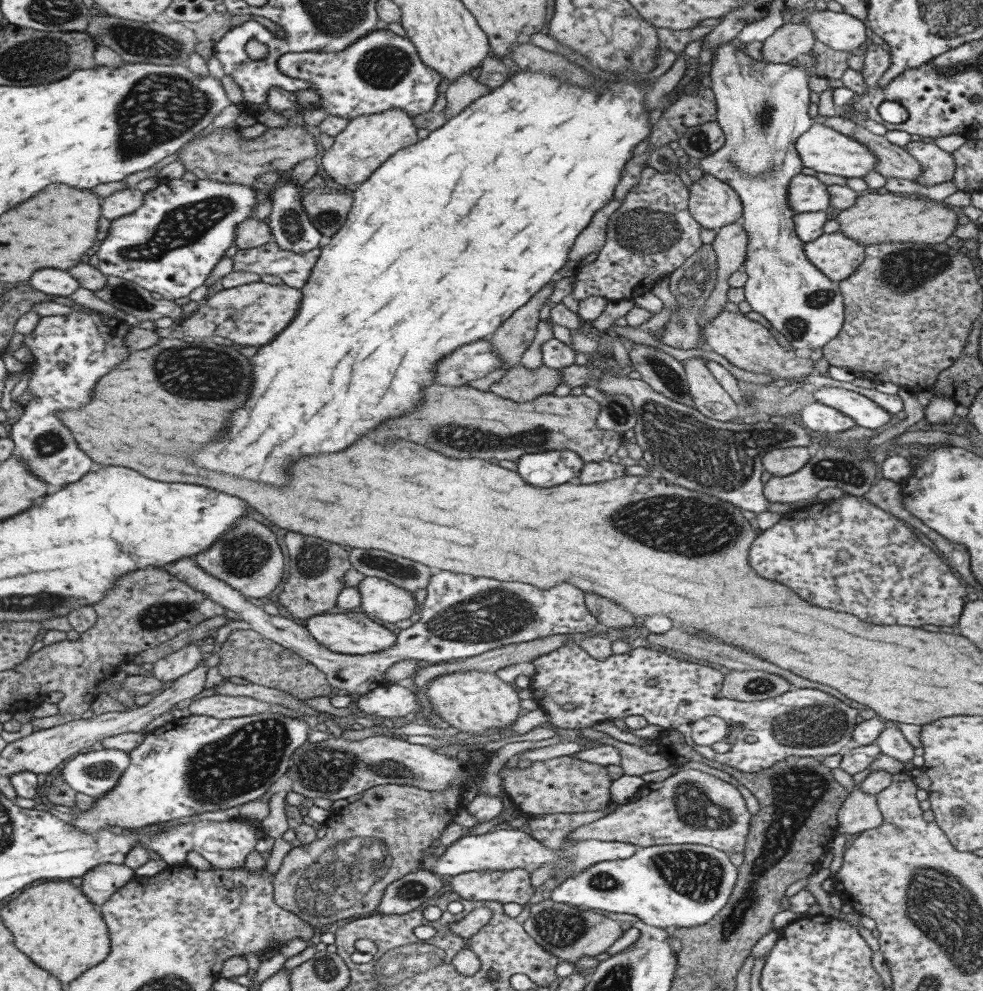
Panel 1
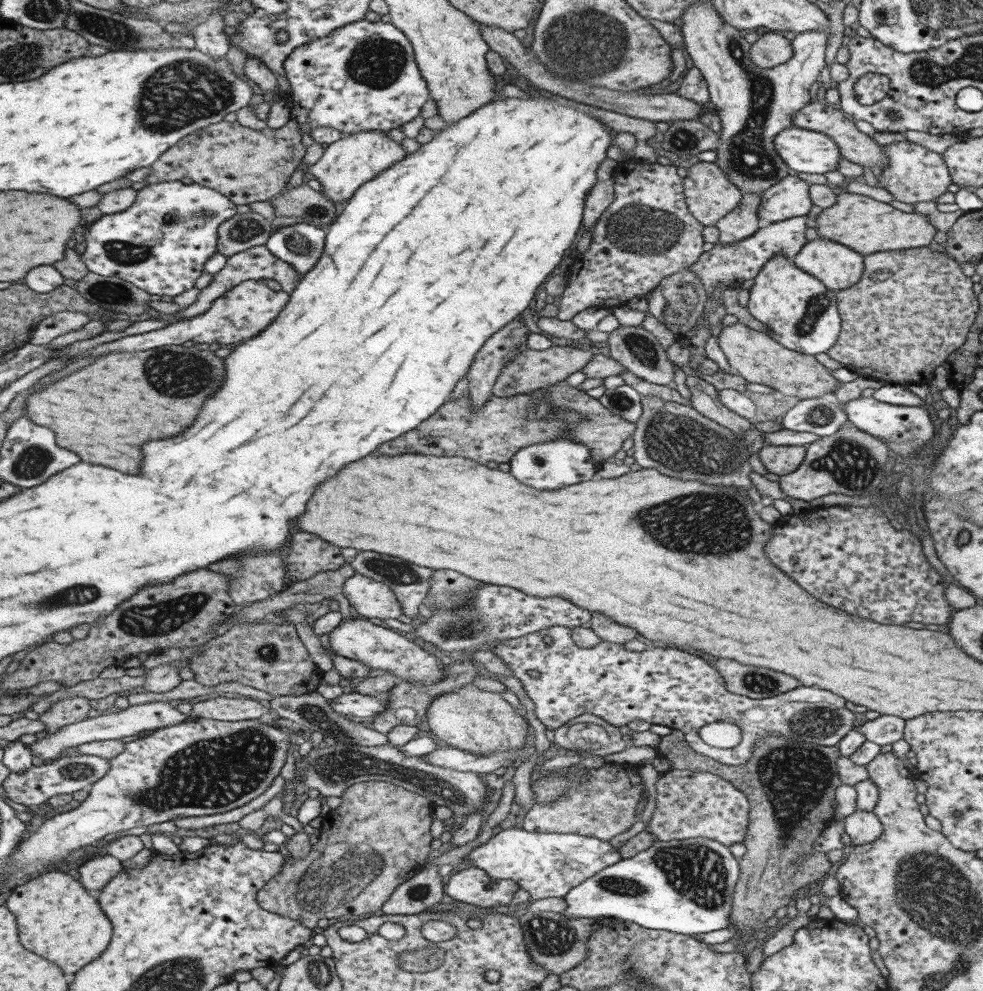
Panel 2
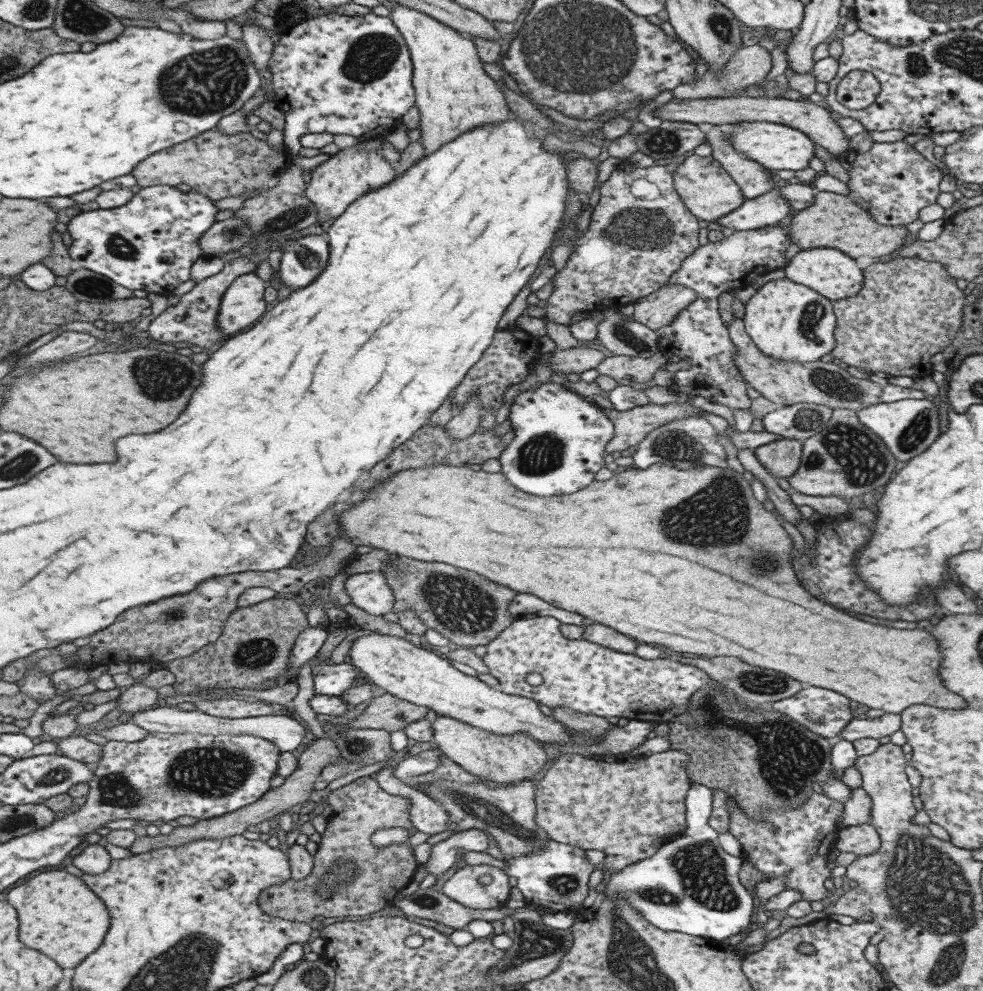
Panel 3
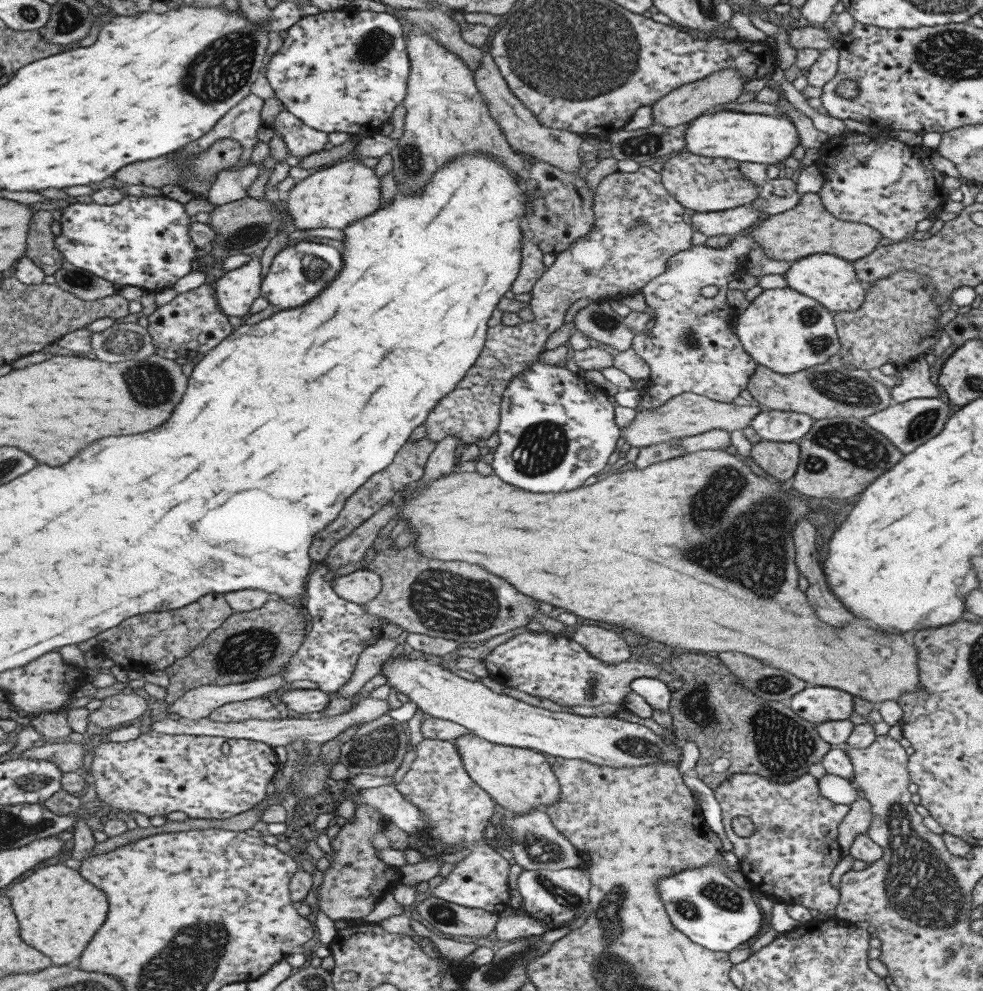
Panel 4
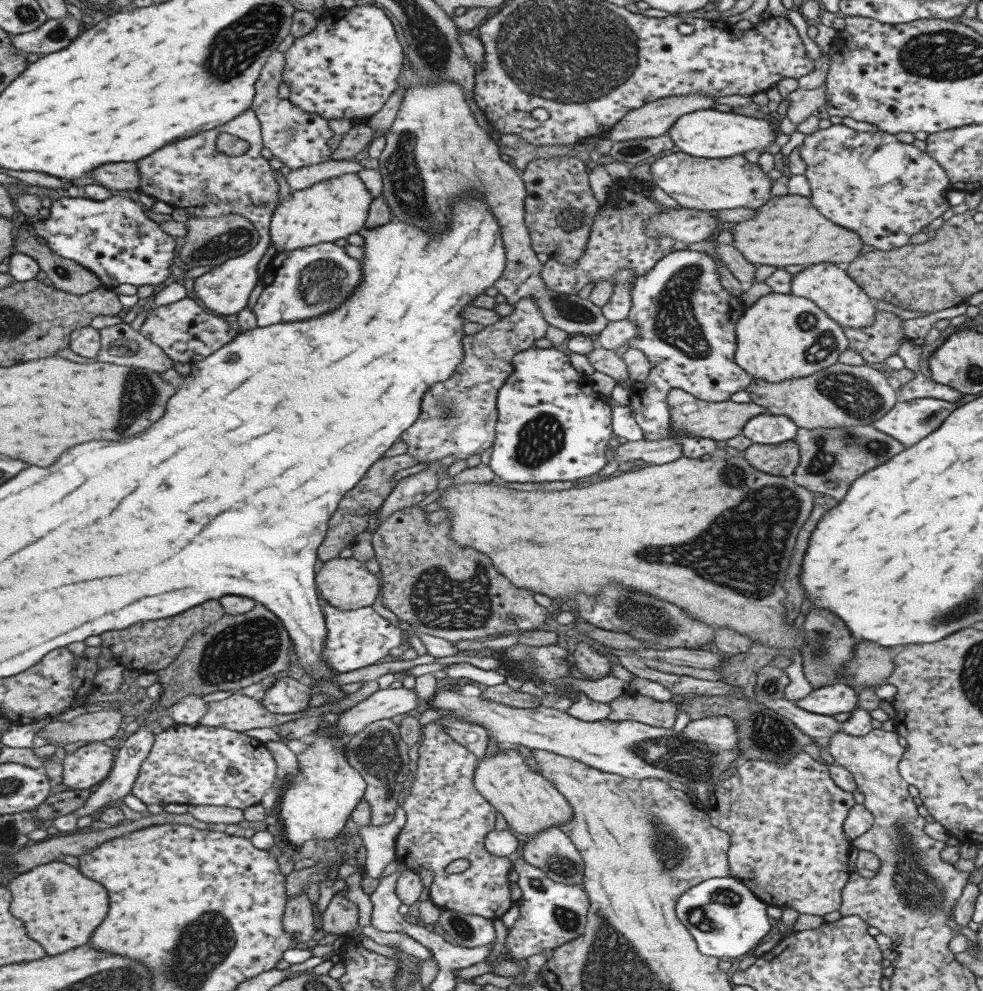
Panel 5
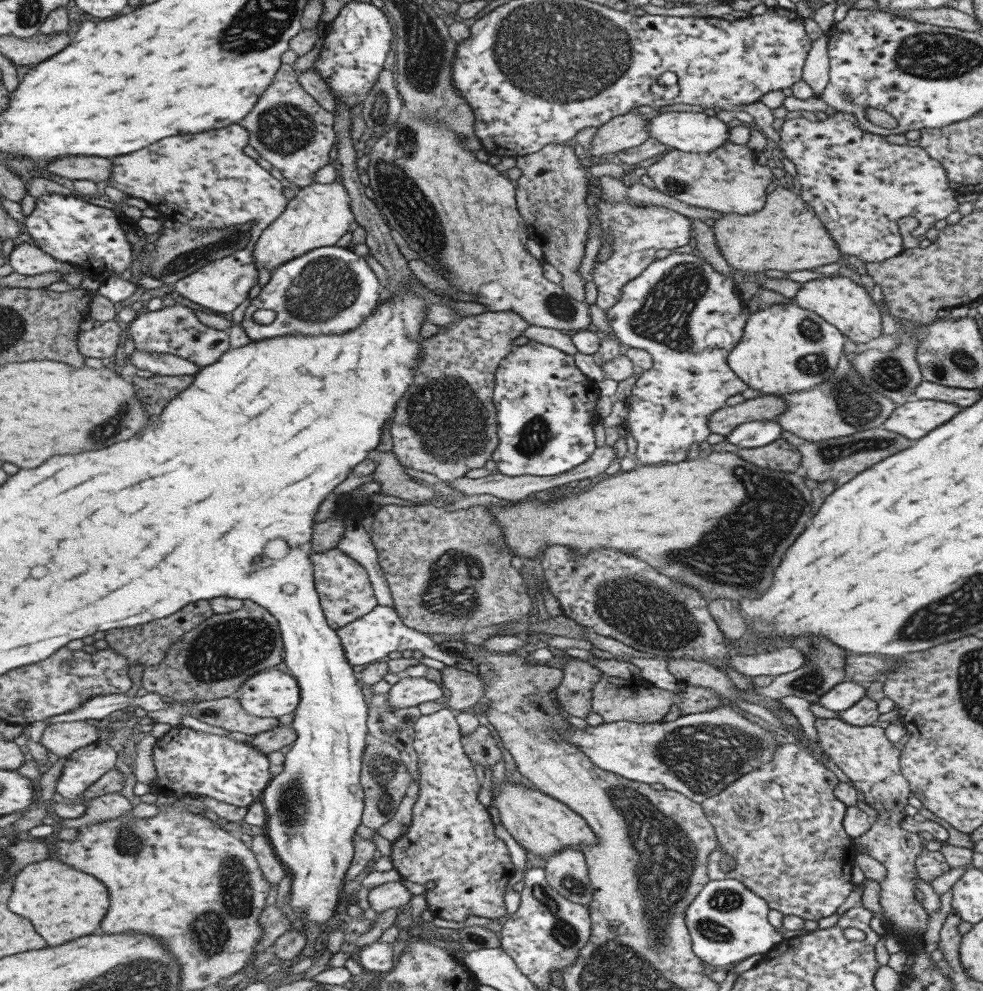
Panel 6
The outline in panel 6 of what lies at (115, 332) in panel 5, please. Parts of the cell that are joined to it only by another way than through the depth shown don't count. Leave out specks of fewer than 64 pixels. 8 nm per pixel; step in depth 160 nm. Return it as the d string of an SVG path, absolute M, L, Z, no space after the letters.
M136 349L130 354L130 364L163 376L193 375L199 369L196 364L174 354Z

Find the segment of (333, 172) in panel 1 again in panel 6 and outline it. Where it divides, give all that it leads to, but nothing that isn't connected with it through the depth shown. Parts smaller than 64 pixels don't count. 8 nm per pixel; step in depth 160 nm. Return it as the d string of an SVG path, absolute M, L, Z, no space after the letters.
M331 182L329 184L311 183L307 187L296 190L296 196L287 202L285 211L277 219L273 220L269 227L266 227L262 232L259 239L252 242L253 261L255 264L260 264L261 268L271 273L273 269L287 263L287 261L305 254L313 249L322 248L323 246L333 246L341 236L348 232L350 223L353 221L351 215L351 201L349 201L349 194L345 193L345 187L339 182Z

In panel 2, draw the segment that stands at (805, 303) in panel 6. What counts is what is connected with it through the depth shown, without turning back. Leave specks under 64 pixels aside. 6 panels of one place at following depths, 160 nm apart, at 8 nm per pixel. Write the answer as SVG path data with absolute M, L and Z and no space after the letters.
M825 238L807 241L792 259L797 269L816 278L827 290L845 290L862 275L864 256Z

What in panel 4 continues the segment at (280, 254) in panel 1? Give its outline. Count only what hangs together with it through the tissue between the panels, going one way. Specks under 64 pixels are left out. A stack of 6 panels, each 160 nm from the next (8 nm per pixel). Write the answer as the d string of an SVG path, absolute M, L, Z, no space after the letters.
M214 283L203 284L183 294L177 294L172 301L153 311L147 319L148 330L153 336L157 353L173 360L181 357L196 360L229 336L236 325L232 319L219 310Z

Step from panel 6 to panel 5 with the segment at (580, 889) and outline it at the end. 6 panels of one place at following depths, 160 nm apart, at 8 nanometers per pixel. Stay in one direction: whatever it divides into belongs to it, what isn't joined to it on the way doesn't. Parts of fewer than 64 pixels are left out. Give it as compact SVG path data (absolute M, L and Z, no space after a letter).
M551 827L527 837L529 841L523 845L521 859L540 868L553 882L582 886L582 858L560 828Z

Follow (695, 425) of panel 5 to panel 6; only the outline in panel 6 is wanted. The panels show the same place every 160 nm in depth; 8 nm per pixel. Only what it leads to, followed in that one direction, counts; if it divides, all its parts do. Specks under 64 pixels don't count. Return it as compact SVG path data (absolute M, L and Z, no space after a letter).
M763 395L741 403L727 406L712 412L706 425L713 434L727 436L729 432L740 424L757 420L773 420L787 410L788 404L775 395Z

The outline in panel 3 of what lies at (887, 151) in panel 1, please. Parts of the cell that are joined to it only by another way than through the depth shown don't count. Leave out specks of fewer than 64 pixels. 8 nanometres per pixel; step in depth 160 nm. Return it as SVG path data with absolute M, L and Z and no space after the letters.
M745 94L725 98L696 98L695 100L671 99L652 114L653 116L661 118L662 121L683 121L693 124L701 124L701 122L704 122L713 126L722 127L730 123L745 121L769 121L777 124L789 125L791 128L797 129L805 136L808 136L815 145L824 148L833 156L841 155L849 148L849 138L842 134L838 124L829 115L829 110L811 101L804 102L797 101L797 99L785 99L783 97L753 97Z

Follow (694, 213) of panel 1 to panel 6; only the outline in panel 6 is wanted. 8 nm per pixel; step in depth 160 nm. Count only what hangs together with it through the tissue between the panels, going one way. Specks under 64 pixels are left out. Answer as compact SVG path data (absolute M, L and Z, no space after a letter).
M725 141L709 152L681 152L670 149L662 152L661 158L646 167L646 174L654 182L656 190L689 207L705 208L725 214L749 215L758 212L766 202L765 189L771 184L772 172L767 165L758 164L755 152L746 145Z

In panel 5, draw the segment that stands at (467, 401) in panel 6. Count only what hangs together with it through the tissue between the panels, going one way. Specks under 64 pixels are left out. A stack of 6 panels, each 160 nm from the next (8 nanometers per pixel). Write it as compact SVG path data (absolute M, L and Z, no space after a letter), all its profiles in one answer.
M530 296L518 300L507 316L498 319L495 324L485 325L483 330L461 338L464 357L461 357L453 374L443 382L434 382L421 395L417 418L398 438L406 444L406 453L416 462L433 462L444 456L465 460L492 446L496 394L504 378L512 371L512 356L544 338L548 327Z

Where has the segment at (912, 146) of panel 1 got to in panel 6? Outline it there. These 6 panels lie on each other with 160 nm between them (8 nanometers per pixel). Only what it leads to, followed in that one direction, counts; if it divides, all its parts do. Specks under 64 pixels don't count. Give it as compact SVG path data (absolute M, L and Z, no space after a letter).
M836 111L835 114L827 115L824 120L807 120L803 117L792 118L783 122L778 132L778 148L785 158L791 161L794 166L797 182L801 188L799 193L800 199L813 210L813 213L817 215L817 219L821 221L821 227L829 233L832 242L836 244L839 253L844 257L853 256L859 259L863 263L880 262L885 259L891 259L893 256L899 255L904 247L901 245L901 236L898 232L897 220L903 217L913 217L917 221L917 227L911 232L912 237L924 235L929 229L931 229L935 222L945 219L949 214L957 212L957 200L956 193L949 188L948 178L946 176L945 169L942 164L931 158L921 147L908 146L905 144L896 145L890 144L885 141L885 137L877 134L871 134L858 128L855 116L848 112Z

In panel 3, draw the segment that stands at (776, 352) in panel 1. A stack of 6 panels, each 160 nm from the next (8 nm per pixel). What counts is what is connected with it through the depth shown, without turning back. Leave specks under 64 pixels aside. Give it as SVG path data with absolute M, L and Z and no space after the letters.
M739 318L731 320L727 327L728 337L737 349L733 362L741 373L743 380L758 392L763 398L767 398L778 406L791 406L797 403L822 404L827 408L847 408L858 411L872 404L880 402L881 387L869 379L859 379L850 376L845 371L845 366L834 362L786 362L776 360L772 356L762 354L751 342L749 335L745 333L743 322Z

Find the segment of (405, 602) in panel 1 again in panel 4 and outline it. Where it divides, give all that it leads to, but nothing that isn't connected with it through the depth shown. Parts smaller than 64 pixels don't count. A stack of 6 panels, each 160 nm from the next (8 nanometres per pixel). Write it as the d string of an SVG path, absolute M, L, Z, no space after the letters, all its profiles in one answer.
M368 568L335 577L329 583L337 596L355 604L365 604L373 600L381 590L379 576Z

